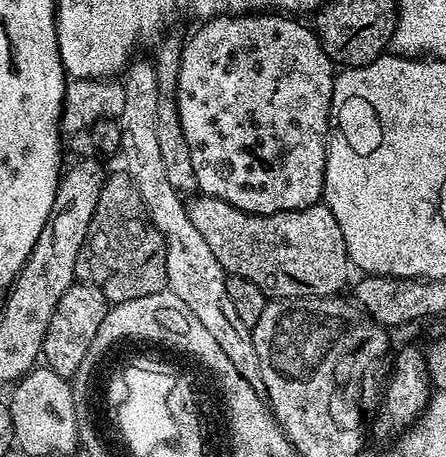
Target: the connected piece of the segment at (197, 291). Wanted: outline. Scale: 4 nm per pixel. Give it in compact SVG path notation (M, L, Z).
M134 60L126 68L122 78L124 103L118 119L121 130L121 144L118 158L124 161L123 173L134 184L144 205L148 219L156 231L164 237L164 271L168 277L167 289L172 291L198 321L214 336L214 341L226 352L234 368L250 380L256 391L263 393L264 385L258 368L258 352L254 352L254 340L249 326L242 324L230 296L226 296L226 271L214 252L199 234L198 228L190 221L185 199L166 180L164 161L158 145L158 78L154 76L151 61Z

